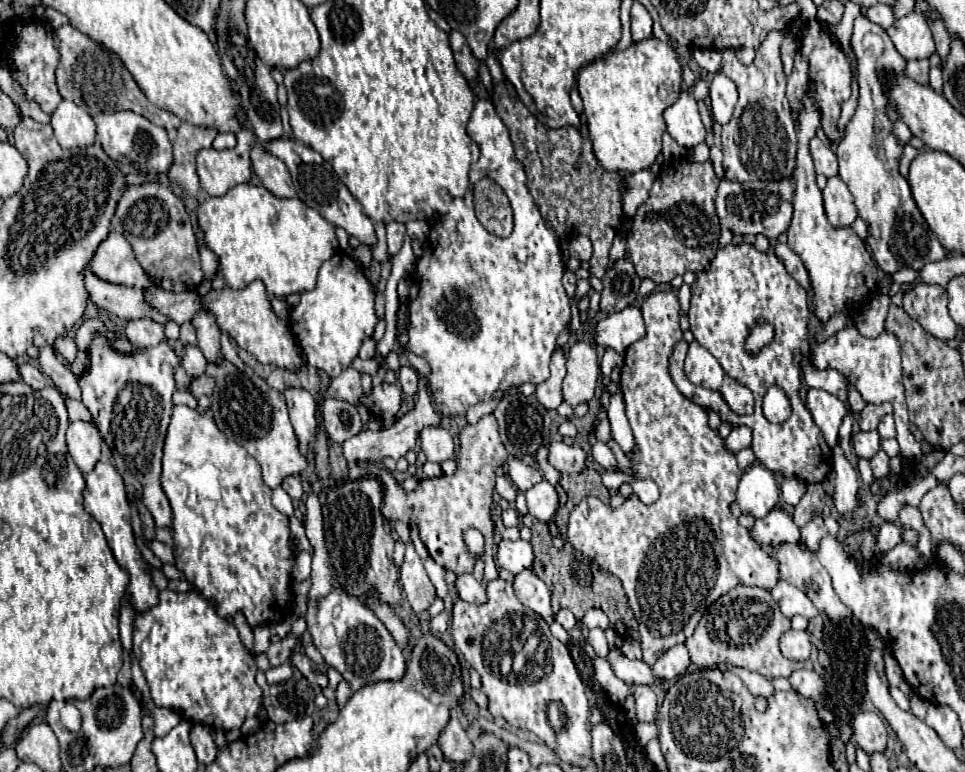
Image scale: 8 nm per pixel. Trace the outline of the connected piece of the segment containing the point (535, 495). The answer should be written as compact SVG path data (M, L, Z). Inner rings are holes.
M542 480L540 484L532 486L530 490L526 490L526 502L528 502L528 514L544 524L548 524L550 528L550 534L554 538L554 546L558 550L564 548L564 536L560 532L560 526L558 522L554 522L554 516L556 516L556 510L558 510L558 494L556 494L556 488Z

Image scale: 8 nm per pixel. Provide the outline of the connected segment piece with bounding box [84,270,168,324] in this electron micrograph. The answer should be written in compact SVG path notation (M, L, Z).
M90 270L84 272L84 286L88 290L90 300L96 306L110 310L112 314L116 314L124 320L152 318L158 324L166 324L166 320L168 320L168 318L164 318L164 314L160 314L158 310L152 310L144 302L144 292L142 290L122 286L122 284L104 282L102 278L96 278L96 274L92 274Z

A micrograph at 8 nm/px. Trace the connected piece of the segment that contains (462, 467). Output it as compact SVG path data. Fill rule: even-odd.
M484 416L478 424L468 424L466 428L462 428L460 432L460 450L456 456L456 472L452 476L444 474L438 478L426 478L422 482L418 482L416 490L412 492L404 492L402 486L394 480L394 476L378 466L378 464L370 464L370 462L360 462L356 468L350 470L350 480L358 480L358 478L366 478L372 476L382 484L382 514L386 518L396 518L408 524L416 524L422 542L426 544L430 556L444 568L452 570L454 574L464 574L464 572L472 572L474 568L474 558L470 556L470 552L466 550L466 544L462 540L462 532L466 528L478 528L484 534L486 540L486 548L484 548L484 560L488 562L488 580L494 580L498 576L498 570L492 566L494 554L496 554L496 544L494 544L494 522L490 516L490 508L494 506L494 470L500 468L506 458L508 452L504 448L504 444L500 442L498 436L498 426L496 426L496 418Z

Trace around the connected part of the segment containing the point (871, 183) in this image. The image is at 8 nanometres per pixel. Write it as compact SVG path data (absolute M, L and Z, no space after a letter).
M866 16L854 20L852 46L858 58L858 108L844 130L844 138L838 142L836 156L840 166L840 178L848 184L860 218L868 226L866 244L872 252L876 264L892 274L900 268L920 270L928 262L946 258L946 250L938 242L936 234L928 228L922 218L906 176L898 172L898 162L902 158L904 146L894 134L894 122L888 118L890 100L884 92L884 84L892 74L904 74L906 60L900 58L896 46L888 38L886 30Z

